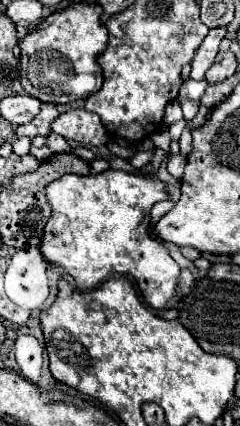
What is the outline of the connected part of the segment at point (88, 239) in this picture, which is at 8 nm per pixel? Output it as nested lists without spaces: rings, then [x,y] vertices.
[[[118,169],[86,177],[64,175],[48,185],[46,197],[52,207],[52,217],[44,227],[38,249],[48,263],[64,267],[80,291],[96,289],[116,273],[128,275],[154,309],[160,311],[166,307],[176,293],[180,267],[170,257],[168,249],[146,231],[152,205],[168,199],[162,181]]]

